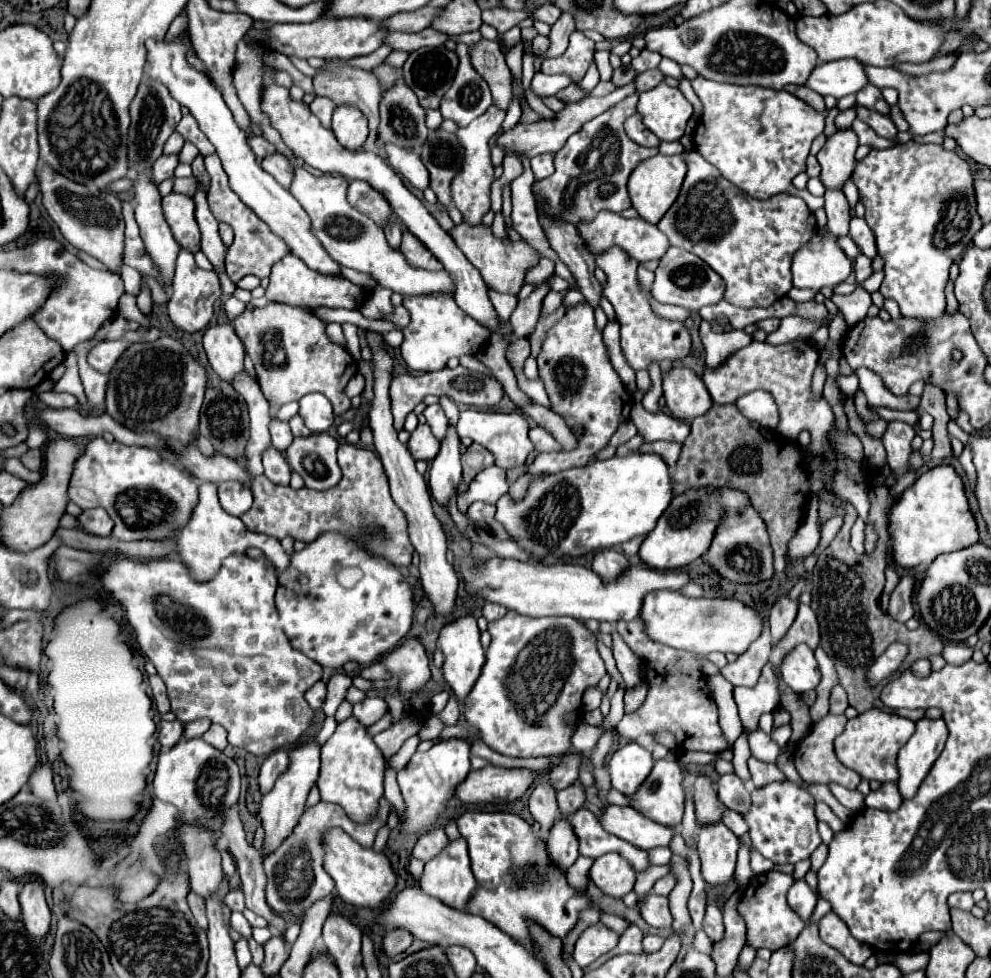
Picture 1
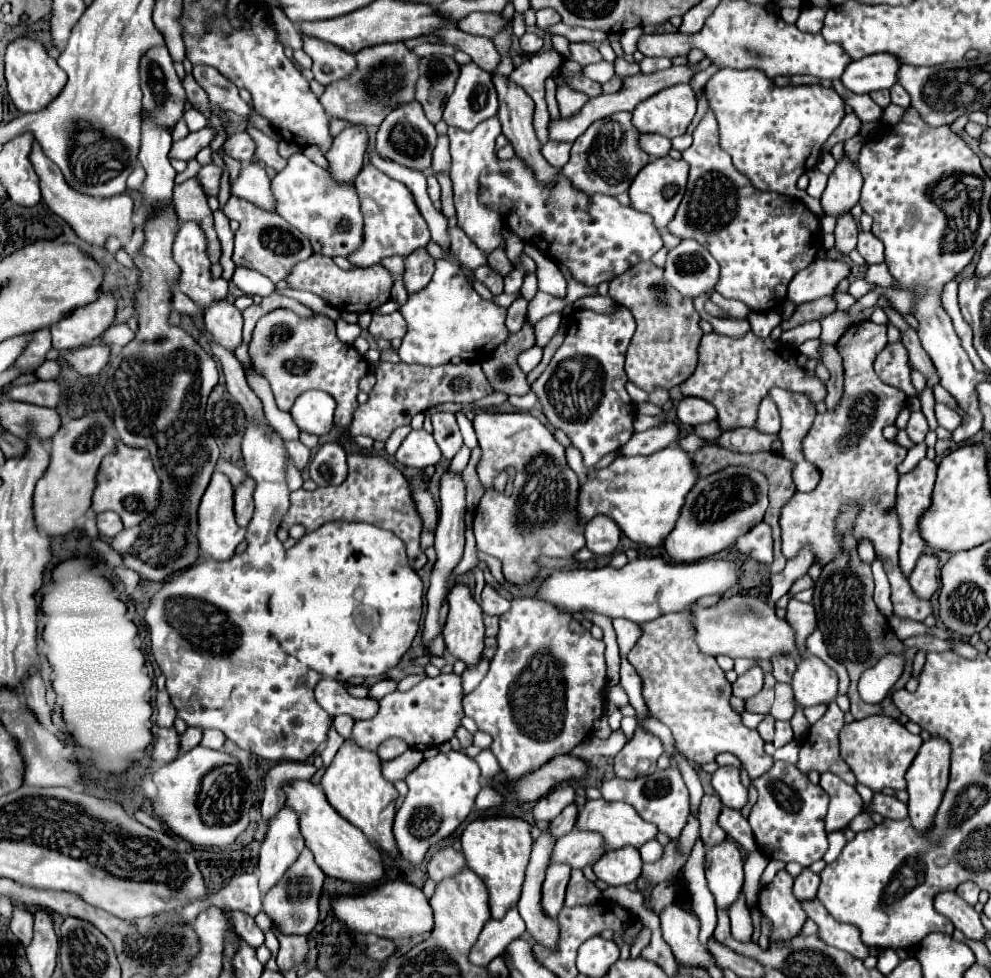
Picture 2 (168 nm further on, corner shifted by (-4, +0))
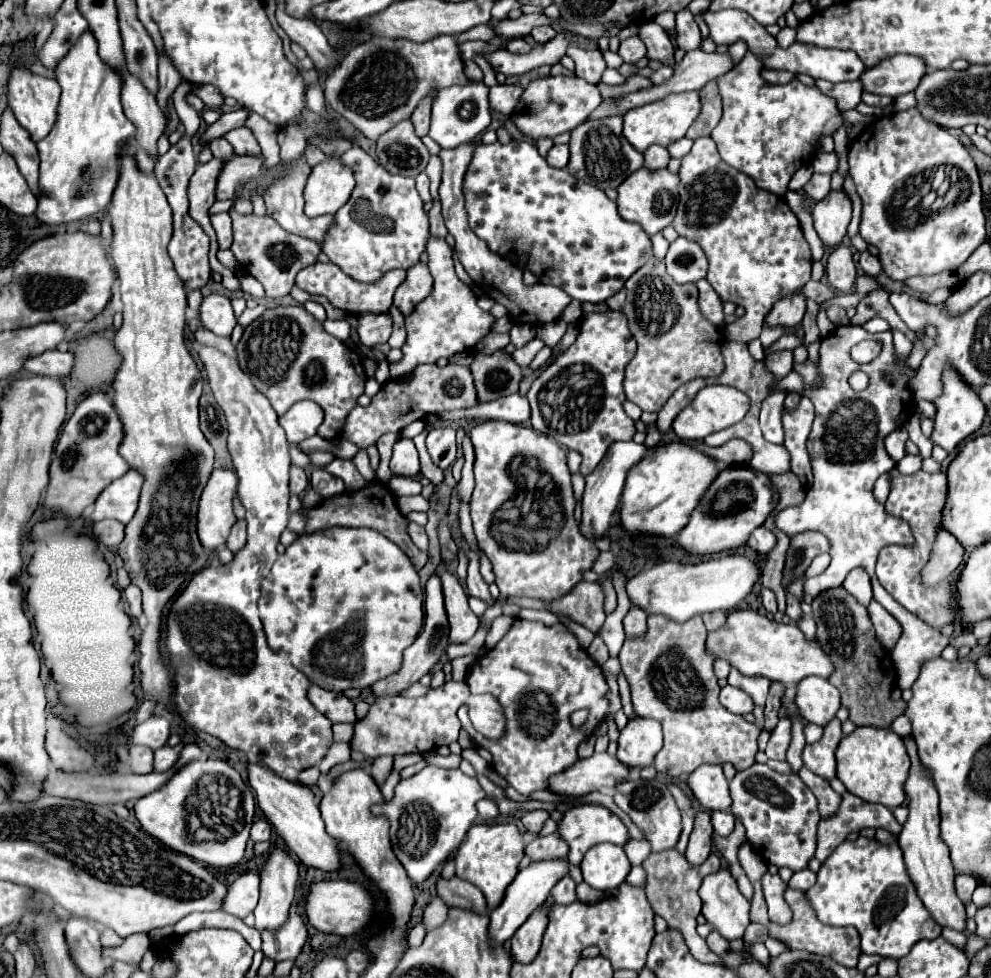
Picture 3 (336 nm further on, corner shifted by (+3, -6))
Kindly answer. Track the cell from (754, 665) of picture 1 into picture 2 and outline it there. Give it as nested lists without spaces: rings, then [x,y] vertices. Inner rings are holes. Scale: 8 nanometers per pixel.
[[[753,667],[733,683],[733,695],[747,701],[753,695],[757,695],[761,687],[763,687],[763,671],[761,667]]]

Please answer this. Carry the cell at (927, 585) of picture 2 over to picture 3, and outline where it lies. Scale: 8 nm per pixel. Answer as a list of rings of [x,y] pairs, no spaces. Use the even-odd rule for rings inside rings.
[[[940,531],[932,547],[930,559],[922,569],[922,585],[936,587],[962,563],[962,555],[964,555],[964,549],[960,547],[960,543],[950,533]]]

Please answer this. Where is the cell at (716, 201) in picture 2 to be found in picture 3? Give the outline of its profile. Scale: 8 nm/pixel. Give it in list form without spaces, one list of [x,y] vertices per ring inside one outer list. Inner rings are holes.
[[[710,137],[694,139],[690,153],[682,157],[678,175],[680,175],[680,203],[678,203],[678,213],[672,221],[672,227],[680,237],[694,239],[706,253],[710,263],[710,271],[706,279],[714,287],[714,291],[720,295],[720,299],[732,301],[734,305],[744,307],[746,315],[736,319],[732,325],[726,325],[728,339],[750,343],[752,339],[758,339],[764,317],[768,315],[772,305],[784,295],[790,295],[802,289],[810,281],[812,255],[810,255],[808,241],[804,239],[800,221],[792,213],[784,197],[758,189],[748,175],[730,169],[720,159],[716,143]]]

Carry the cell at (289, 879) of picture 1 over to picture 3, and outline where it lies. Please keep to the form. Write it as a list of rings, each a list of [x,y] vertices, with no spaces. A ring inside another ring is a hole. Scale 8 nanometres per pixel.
[[[298,887],[296,897],[294,897],[294,907],[290,907],[290,921],[286,921],[278,931],[262,931],[262,951],[266,957],[274,961],[298,957],[298,953],[302,951],[308,939],[306,923],[298,907],[300,897],[302,897],[302,891]]]

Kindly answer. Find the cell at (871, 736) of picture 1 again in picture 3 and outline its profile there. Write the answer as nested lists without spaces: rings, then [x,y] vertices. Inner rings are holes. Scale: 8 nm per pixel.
[[[858,727],[854,733],[842,737],[836,749],[838,761],[838,779],[844,783],[848,793],[868,801],[880,803],[890,809],[904,803],[904,781],[910,769],[910,757],[906,753],[902,737],[898,737],[892,729],[880,727]]]

